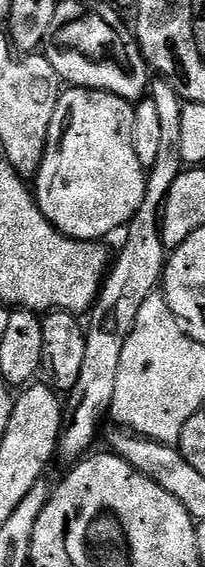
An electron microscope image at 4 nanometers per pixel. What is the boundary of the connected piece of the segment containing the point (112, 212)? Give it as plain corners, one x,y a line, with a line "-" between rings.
68,87
61,92
58,99
58,107
54,111
54,119
50,123
50,135
48,136
48,146
44,152
44,158
40,164
40,170
34,178
34,196
36,206
46,215
50,222
59,233
65,233
68,237
73,237
79,241
100,241
107,233
112,233
115,229
123,230
128,222
142,207
142,199
146,195
146,166
138,159
138,151
134,149
134,123
136,122
136,105
131,101
122,99
113,93
100,93
96,89
78,89

